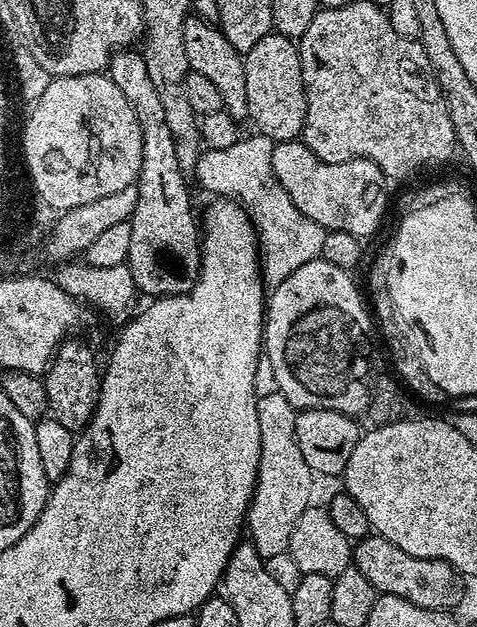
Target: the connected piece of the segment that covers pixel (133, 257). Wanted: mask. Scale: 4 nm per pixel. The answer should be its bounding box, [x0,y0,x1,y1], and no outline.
[108,47,202,298]

